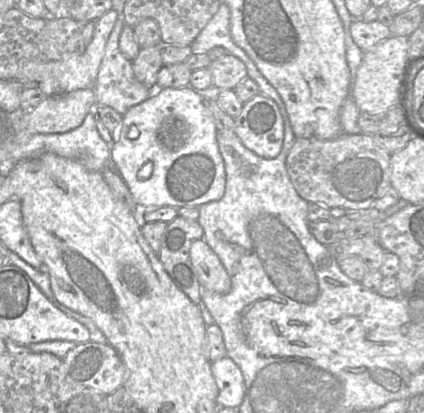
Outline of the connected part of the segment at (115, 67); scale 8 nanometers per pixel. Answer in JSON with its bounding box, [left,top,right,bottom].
[92,18,150,115]

